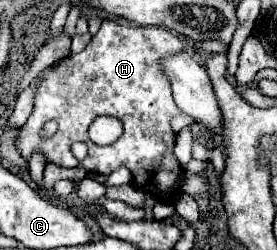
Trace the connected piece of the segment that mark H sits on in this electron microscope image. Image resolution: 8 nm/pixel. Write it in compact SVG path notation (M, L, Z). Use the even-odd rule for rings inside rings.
M104 20L98 34L92 36L90 44L86 46L84 52L80 54L70 54L68 58L60 60L56 66L44 70L44 80L40 82L34 98L34 112L30 114L28 122L20 128L16 148L18 152L28 160L36 148L42 148L46 154L48 162L54 162L58 166L74 168L74 166L84 166L88 172L98 172L98 174L110 174L120 166L128 166L130 172L134 174L134 186L152 192L160 200L174 200L178 192L178 182L180 182L180 164L174 156L174 142L176 142L176 132L170 128L170 120L176 114L182 114L180 108L176 108L174 98L172 98L172 88L170 82L162 70L162 58L182 50L182 42L178 36L164 28L144 28L136 24L118 24L112 20ZM98 116L114 116L124 124L124 134L120 140L116 140L110 146L96 146L88 138L88 126L92 124L94 118ZM48 120L58 120L58 132L52 138L40 138L40 130ZM74 142L84 142L88 146L88 156L78 162L76 156L72 154L70 146Z

